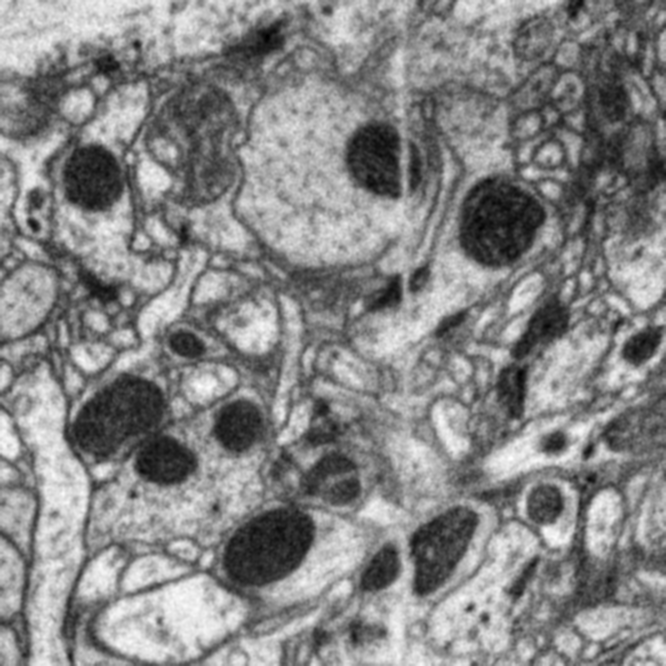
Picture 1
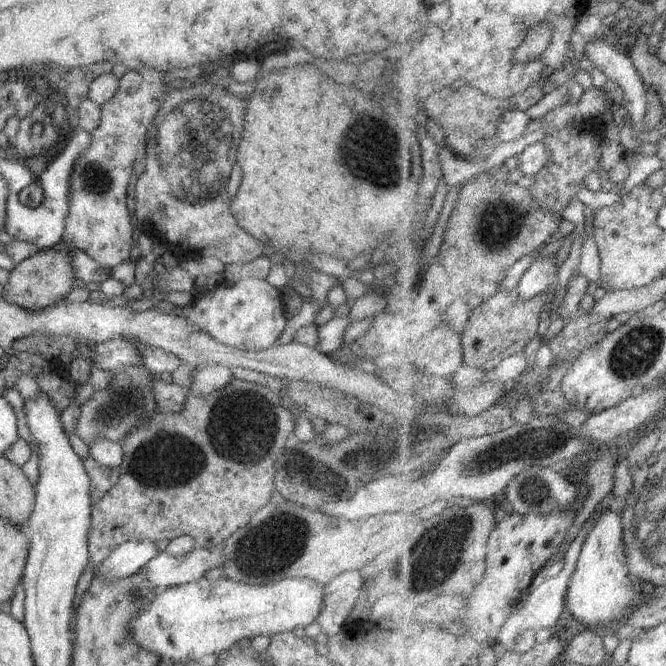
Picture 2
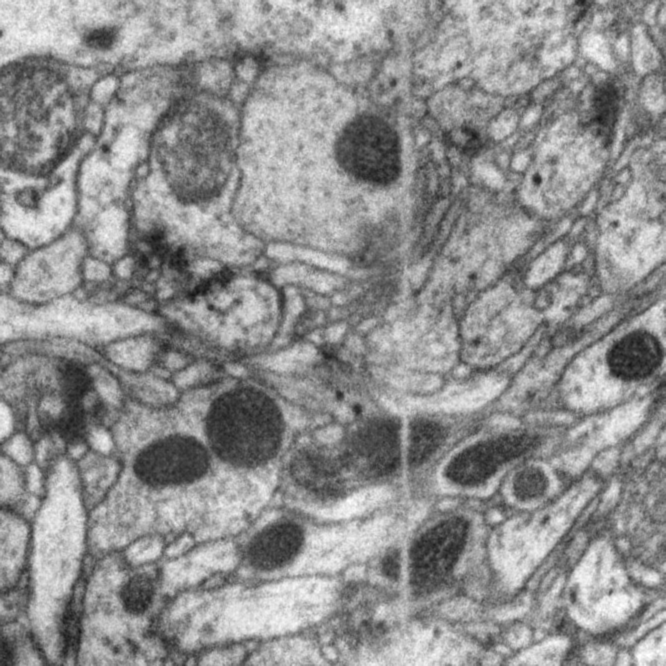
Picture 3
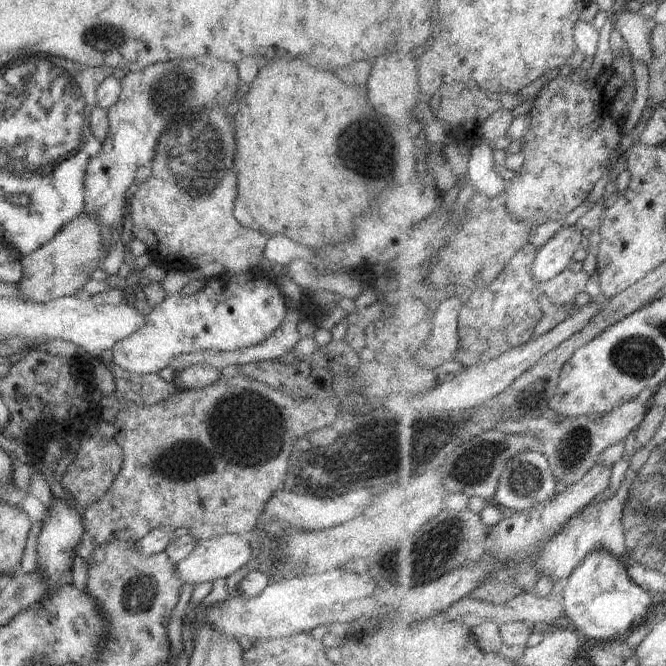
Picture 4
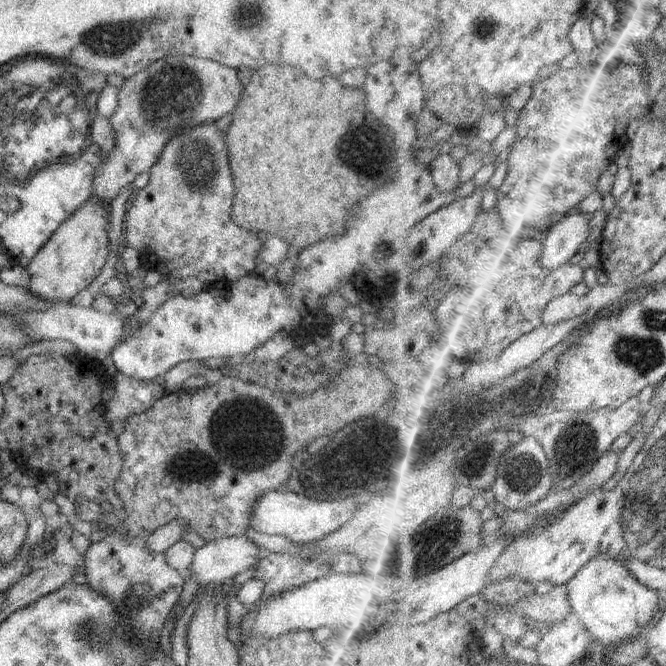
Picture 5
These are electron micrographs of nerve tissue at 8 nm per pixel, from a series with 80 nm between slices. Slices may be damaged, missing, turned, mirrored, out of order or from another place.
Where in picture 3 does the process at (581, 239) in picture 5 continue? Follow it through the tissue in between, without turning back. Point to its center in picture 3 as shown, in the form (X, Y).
(544, 270)

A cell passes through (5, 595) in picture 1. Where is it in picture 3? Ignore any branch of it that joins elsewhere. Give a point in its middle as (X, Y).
(0, 543)

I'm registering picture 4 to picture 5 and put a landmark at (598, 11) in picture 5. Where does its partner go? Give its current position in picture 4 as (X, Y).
(600, 7)

